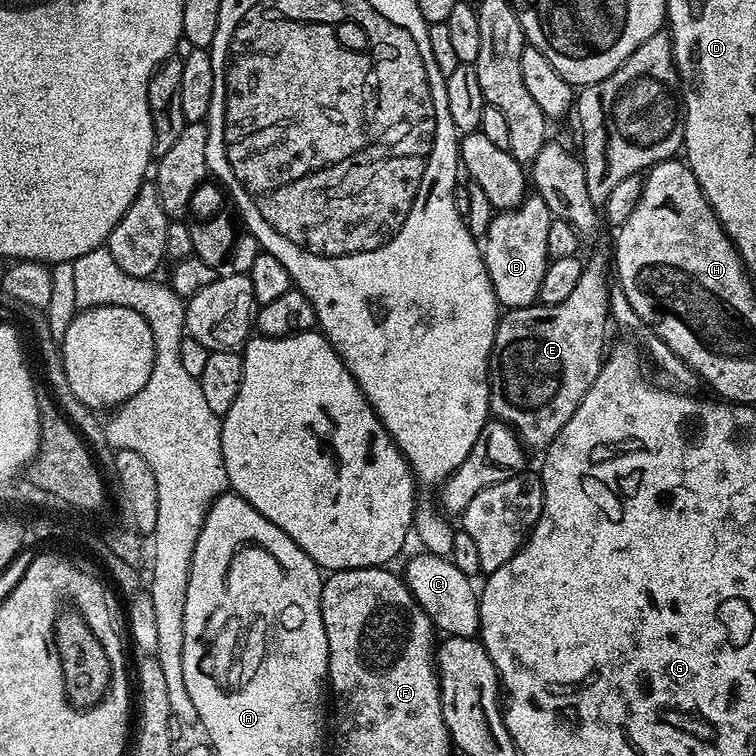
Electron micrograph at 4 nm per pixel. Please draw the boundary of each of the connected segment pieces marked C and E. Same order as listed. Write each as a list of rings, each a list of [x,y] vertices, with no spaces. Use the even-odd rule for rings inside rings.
[[[421,551],[402,571],[402,579],[408,585],[410,594],[426,610],[432,619],[432,627],[444,636],[475,637],[480,630],[480,601],[473,581],[458,570],[448,556],[435,556]]]
[[[596,260],[587,261],[584,264],[582,278],[578,278],[578,286],[574,286],[574,291],[562,302],[557,304],[541,304],[537,302],[525,308],[509,308],[501,315],[494,334],[492,357],[488,360],[488,385],[490,386],[490,406],[488,410],[495,419],[501,420],[503,424],[509,424],[516,431],[516,436],[520,439],[525,449],[547,449],[549,442],[558,434],[558,430],[562,430],[562,426],[566,426],[566,422],[570,422],[570,418],[574,414],[574,410],[578,410],[582,398],[586,398],[586,390],[590,390],[590,386],[594,386],[594,378],[598,378],[598,374],[602,370],[606,359],[604,335],[608,332],[608,324],[610,325],[610,287],[608,288],[607,282],[604,281],[603,266]]]

